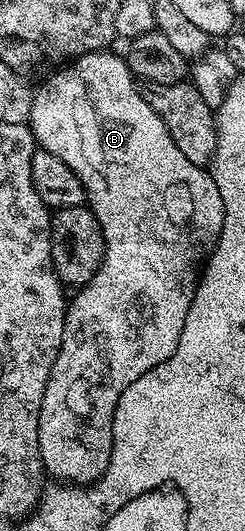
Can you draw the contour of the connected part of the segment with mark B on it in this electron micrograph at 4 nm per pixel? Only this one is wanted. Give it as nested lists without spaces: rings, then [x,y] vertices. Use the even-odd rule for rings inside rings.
[[[108,49],[104,50],[92,50],[90,54],[82,54],[81,57],[72,59],[68,64],[60,67],[56,72],[50,73],[48,77],[44,79],[45,82],[41,87],[36,87],[33,95],[33,103],[31,104],[31,116],[27,123],[30,130],[33,131],[33,137],[36,145],[40,149],[51,152],[51,156],[59,156],[59,160],[63,160],[63,164],[67,164],[71,168],[71,172],[75,172],[75,176],[79,176],[79,180],[85,185],[85,193],[87,195],[87,205],[92,210],[95,220],[99,220],[101,225],[101,231],[103,232],[103,240],[105,241],[105,255],[101,261],[101,266],[95,272],[95,276],[86,286],[80,287],[76,291],[77,294],[72,295],[71,301],[68,303],[65,312],[65,327],[63,328],[63,340],[61,341],[61,347],[59,352],[55,356],[53,361],[53,367],[51,368],[51,376],[47,380],[47,388],[43,392],[43,404],[41,405],[41,411],[39,412],[39,452],[41,453],[41,465],[44,473],[49,474],[53,478],[62,478],[62,483],[72,484],[77,488],[85,488],[90,484],[96,483],[102,475],[105,474],[107,464],[111,460],[111,448],[113,447],[113,413],[115,408],[119,404],[119,396],[123,396],[123,392],[131,384],[135,384],[135,380],[139,380],[139,376],[143,376],[143,372],[151,372],[151,368],[155,368],[159,364],[163,364],[167,359],[175,352],[175,348],[179,348],[179,336],[183,336],[183,324],[187,320],[187,312],[191,308],[191,300],[193,299],[193,293],[197,291],[197,284],[199,281],[199,275],[203,270],[203,263],[208,259],[209,255],[213,253],[213,249],[217,246],[217,241],[221,235],[221,229],[223,228],[223,220],[225,219],[225,213],[223,212],[223,196],[219,196],[219,188],[215,188],[215,180],[212,173],[205,166],[196,166],[191,164],[191,160],[187,160],[187,156],[183,156],[183,152],[179,152],[179,144],[175,144],[175,140],[171,140],[171,132],[167,132],[167,124],[160,118],[155,112],[155,108],[149,103],[148,97],[144,93],[140,94],[137,91],[139,86],[138,79],[134,77],[132,71],[129,70],[128,64],[124,57],[117,54],[109,54]]]

